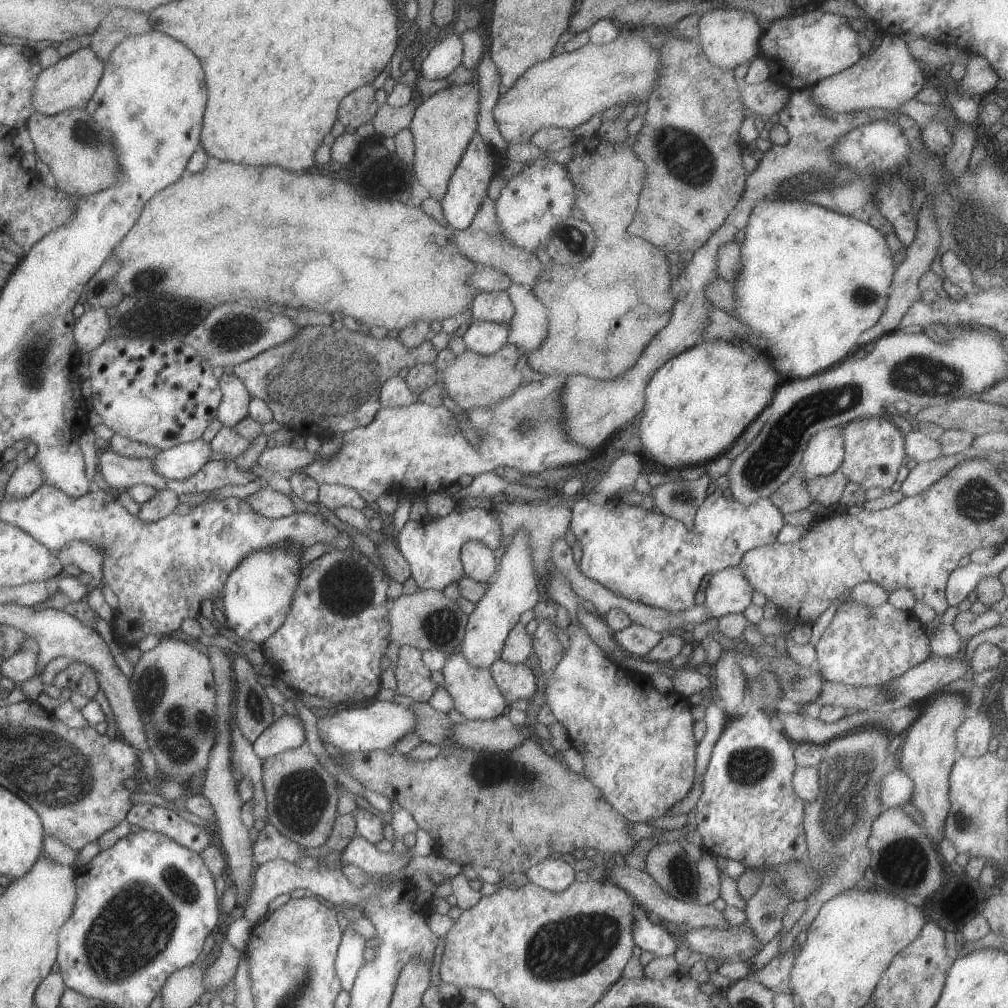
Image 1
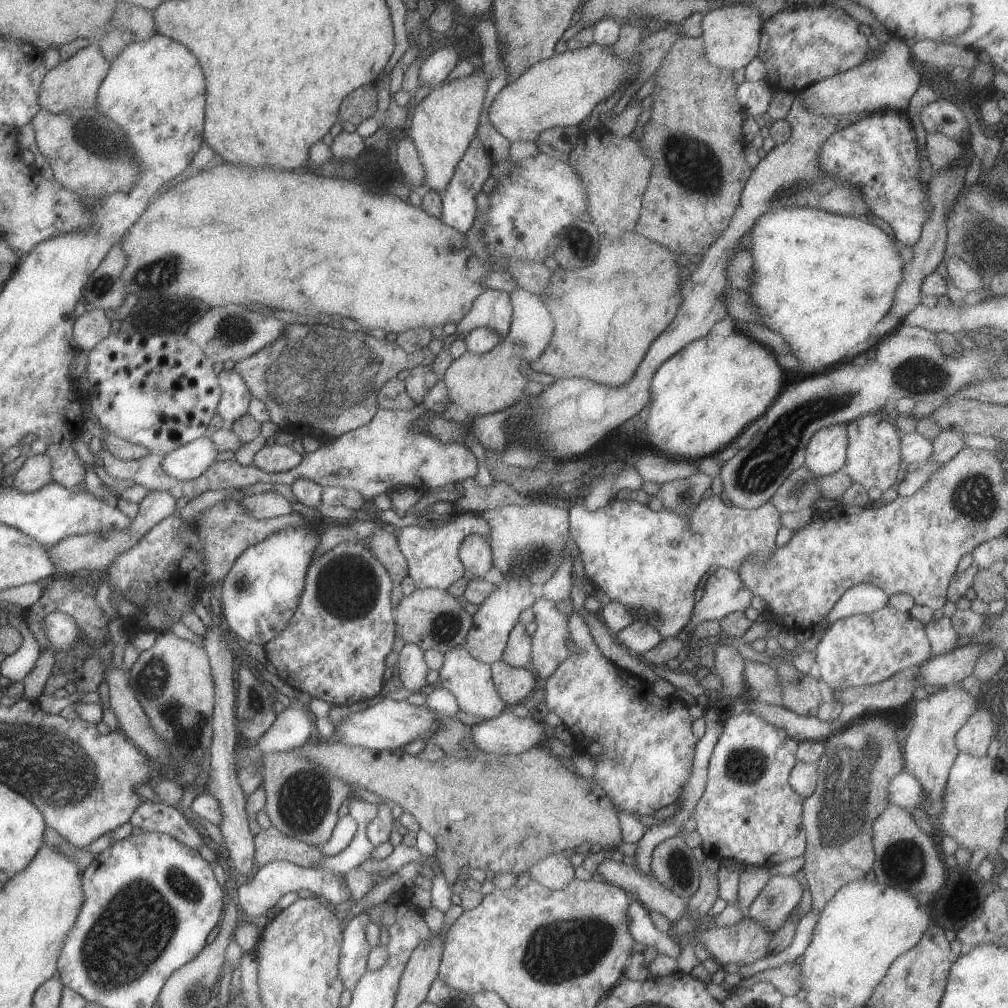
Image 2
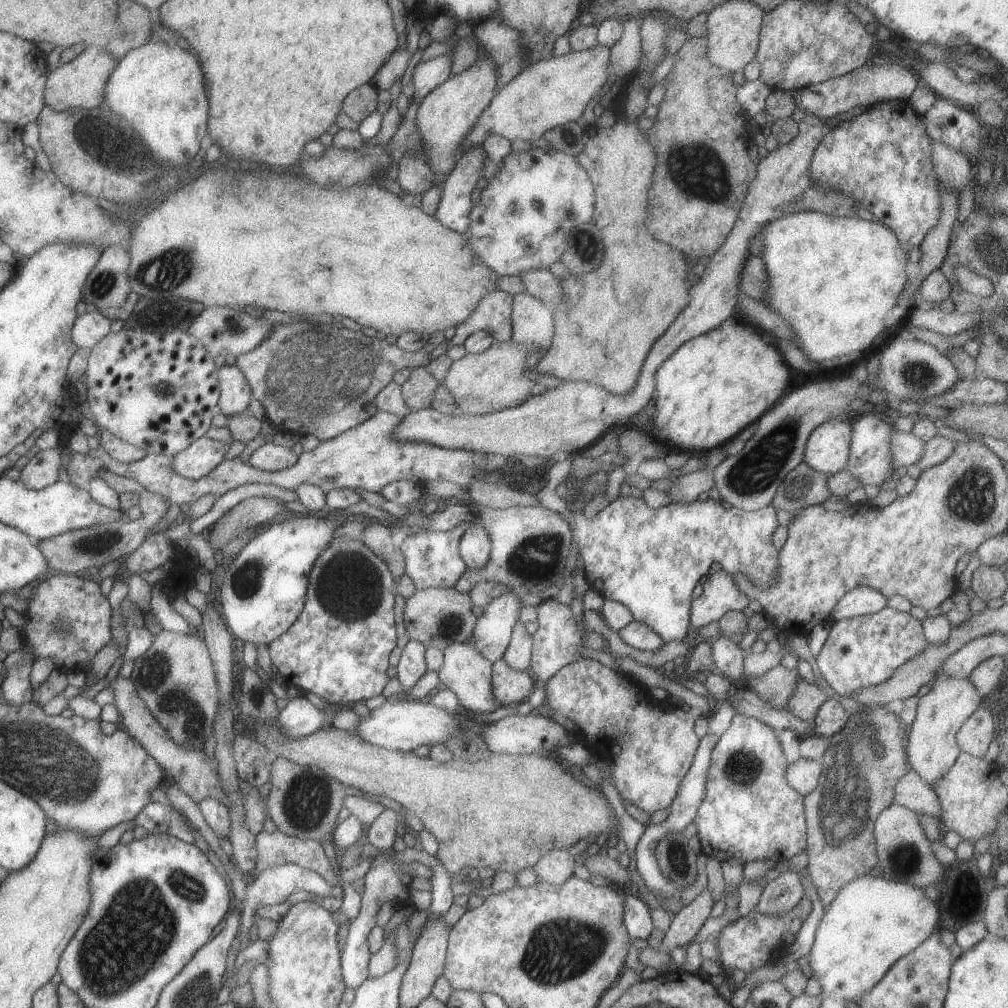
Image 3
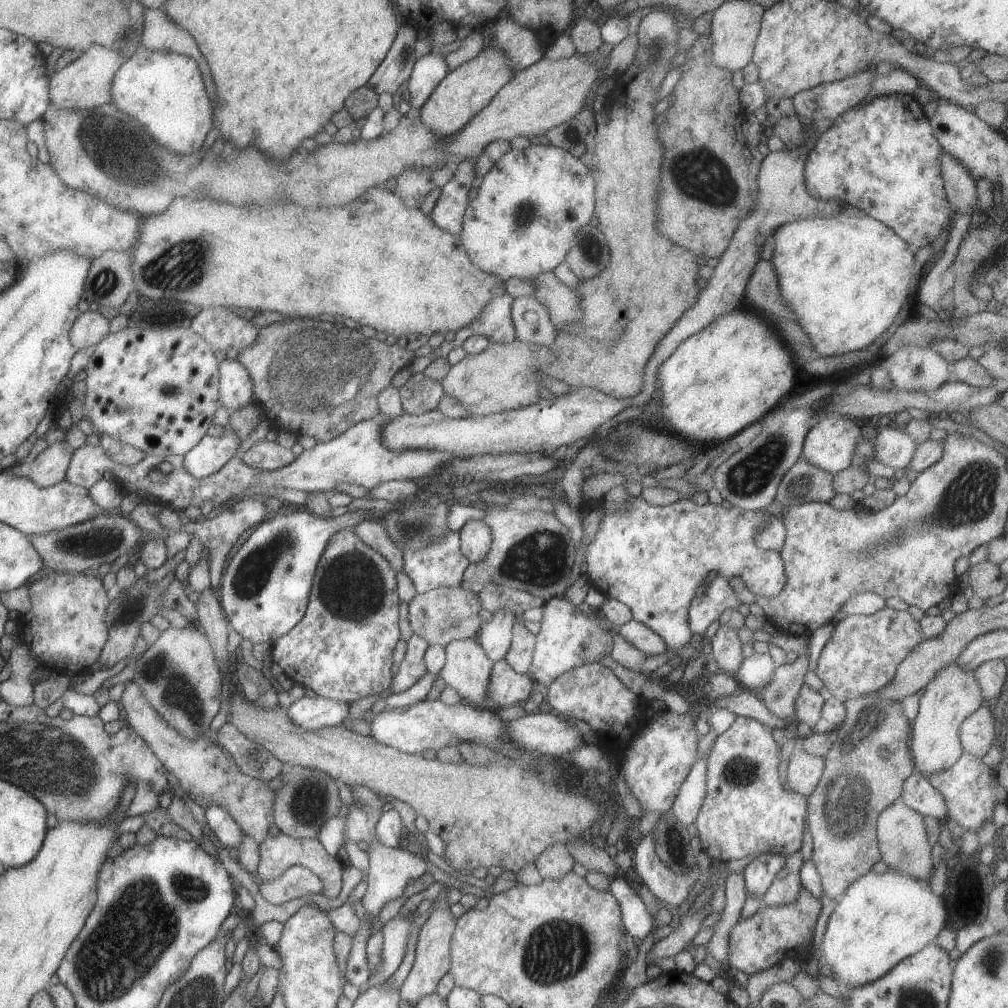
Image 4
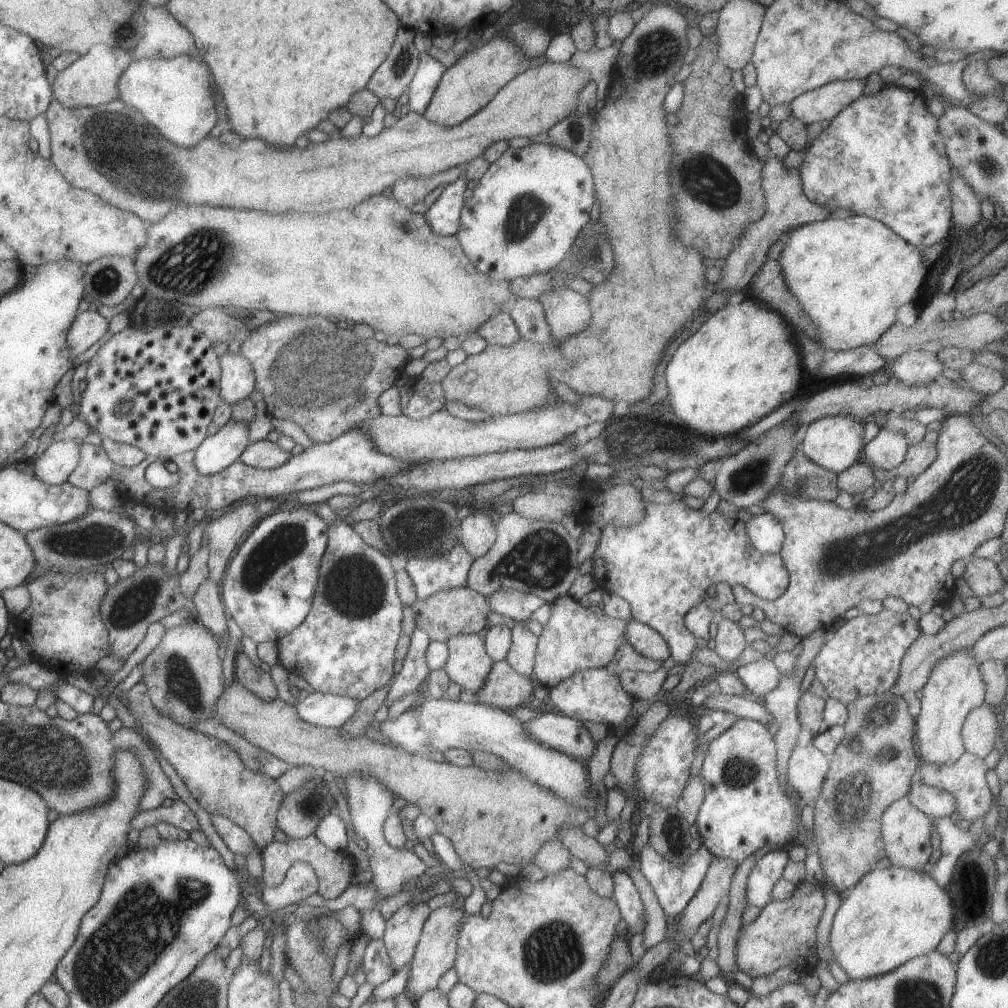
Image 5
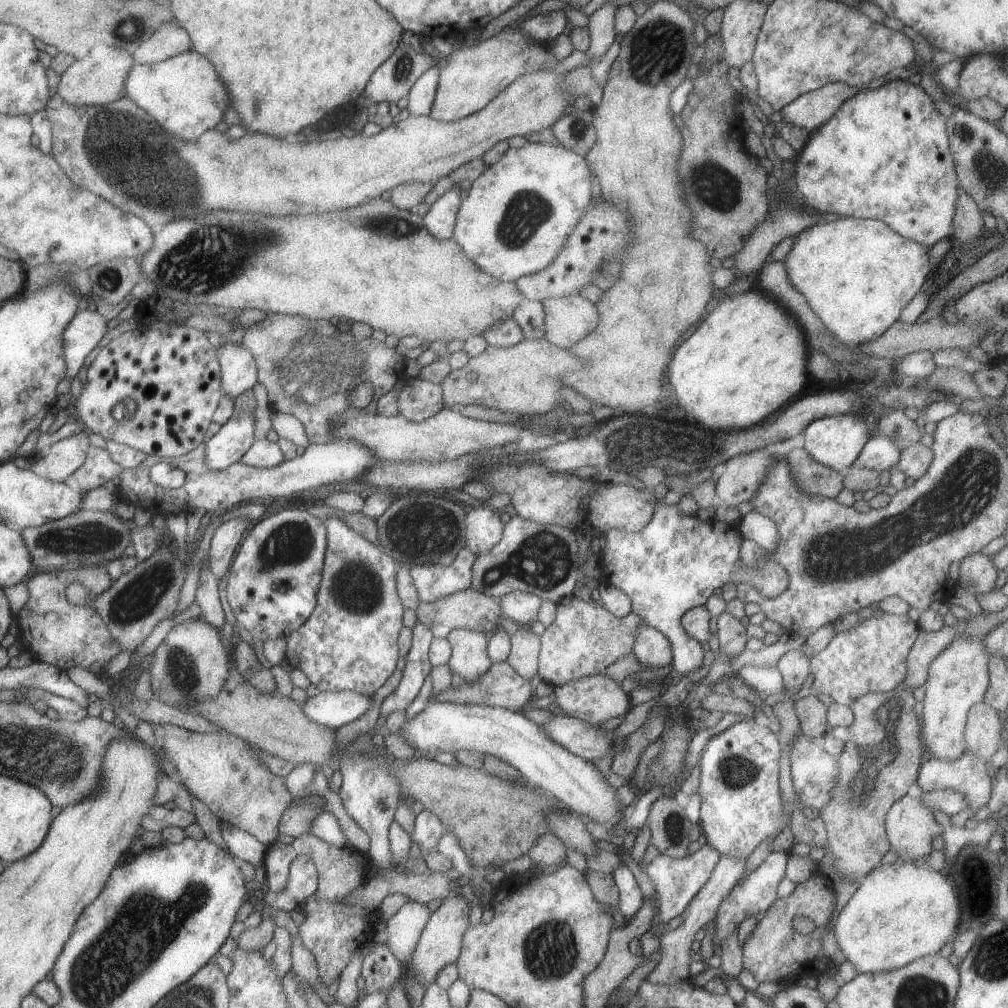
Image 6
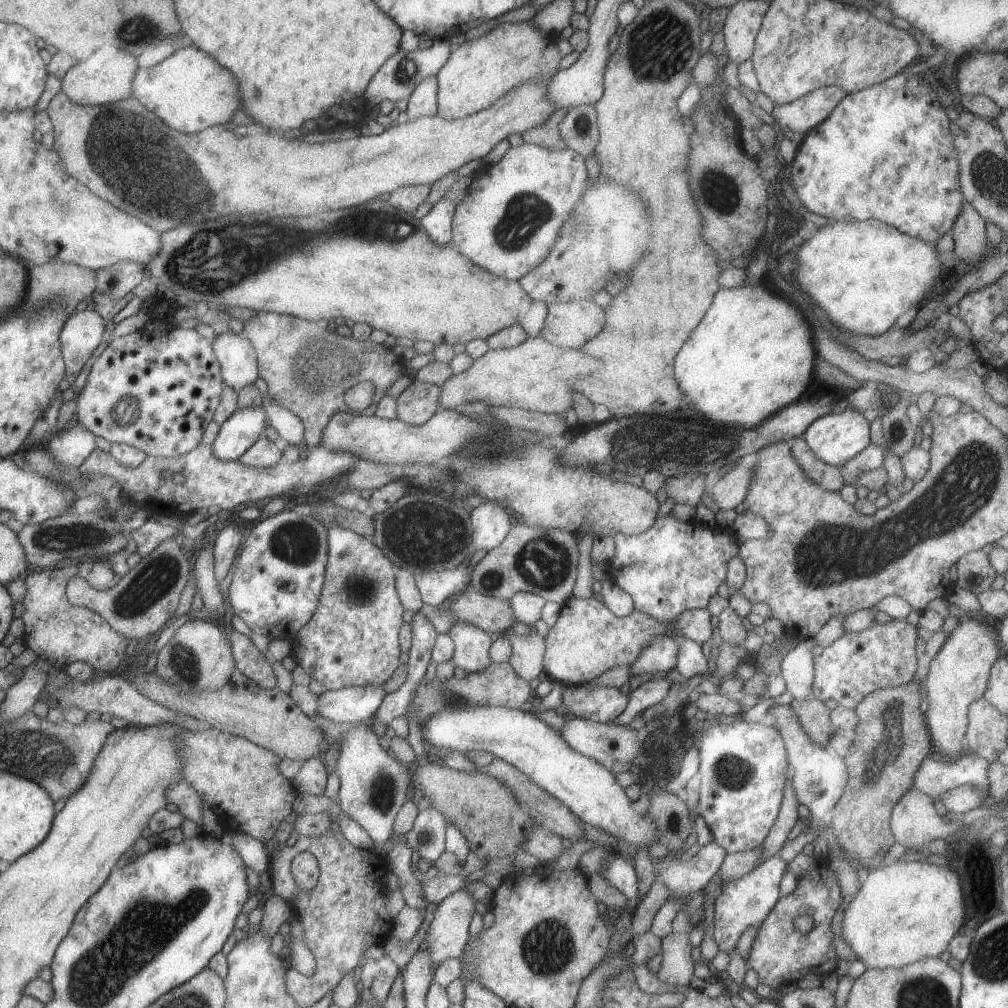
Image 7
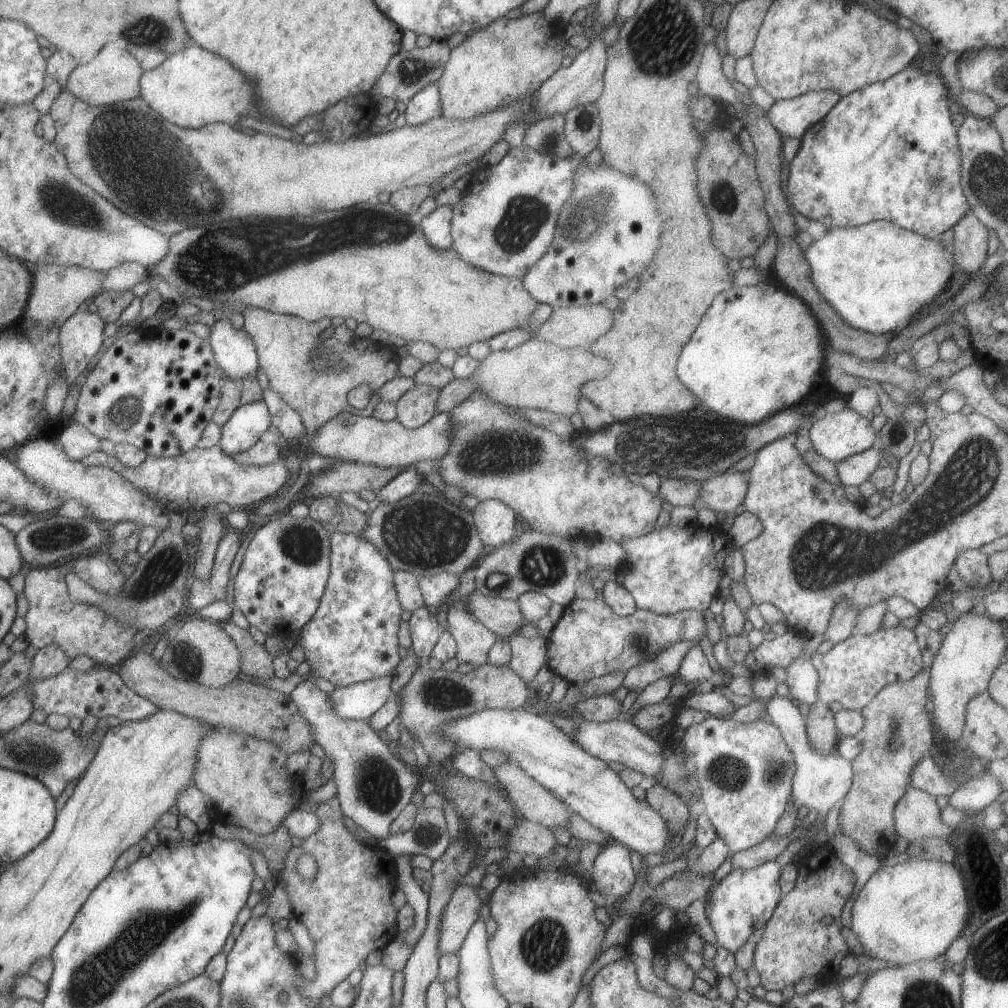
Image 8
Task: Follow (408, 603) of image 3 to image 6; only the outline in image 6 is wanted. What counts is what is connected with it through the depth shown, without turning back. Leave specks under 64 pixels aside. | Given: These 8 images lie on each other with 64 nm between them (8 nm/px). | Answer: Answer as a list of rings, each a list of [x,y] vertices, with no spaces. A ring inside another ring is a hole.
[[[466,589],[445,596],[433,603],[421,602],[415,610],[417,620],[430,628],[435,637],[447,638],[454,629],[470,629],[492,634],[500,627],[500,617],[505,617],[499,599],[486,596],[476,589]]]

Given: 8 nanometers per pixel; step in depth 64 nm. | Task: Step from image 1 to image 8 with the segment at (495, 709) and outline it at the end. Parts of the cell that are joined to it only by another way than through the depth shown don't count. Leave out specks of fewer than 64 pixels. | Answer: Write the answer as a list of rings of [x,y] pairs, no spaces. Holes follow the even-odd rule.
[[[468,596],[452,598],[442,604],[446,607],[450,634],[457,642],[457,655],[460,663],[468,662],[474,668],[487,663],[489,650],[500,638],[471,611]]]

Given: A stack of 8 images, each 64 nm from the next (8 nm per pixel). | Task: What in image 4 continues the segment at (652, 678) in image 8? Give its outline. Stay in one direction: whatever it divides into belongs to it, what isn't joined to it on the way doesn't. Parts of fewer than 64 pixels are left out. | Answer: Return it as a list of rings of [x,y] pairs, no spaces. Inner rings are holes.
[[[633,618],[619,627],[618,632],[626,641],[633,644],[634,648],[637,648],[644,654],[661,655],[669,650],[659,634],[656,634],[654,630]]]

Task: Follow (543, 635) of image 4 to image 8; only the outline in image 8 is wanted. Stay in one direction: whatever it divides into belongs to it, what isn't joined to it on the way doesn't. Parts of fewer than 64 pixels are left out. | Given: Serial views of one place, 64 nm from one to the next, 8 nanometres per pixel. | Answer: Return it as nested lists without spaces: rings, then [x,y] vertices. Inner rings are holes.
[[[603,597],[594,600],[576,598],[564,608],[563,615],[553,626],[553,631],[547,639],[546,664],[555,674],[560,675],[568,683],[581,683],[610,673],[621,672],[626,674],[635,666],[656,658],[660,650],[666,649],[671,644],[694,639],[699,641],[704,635],[706,635],[704,616],[694,609],[678,611],[671,615],[657,615],[649,610],[636,609],[631,615],[621,617],[606,604]]]

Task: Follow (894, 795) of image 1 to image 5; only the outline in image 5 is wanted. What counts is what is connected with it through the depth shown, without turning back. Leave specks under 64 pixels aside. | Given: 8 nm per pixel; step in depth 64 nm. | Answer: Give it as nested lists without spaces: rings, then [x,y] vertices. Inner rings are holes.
[[[917,776],[907,797],[915,807],[933,819],[950,817],[957,810],[957,800],[951,792],[928,786],[918,780]]]

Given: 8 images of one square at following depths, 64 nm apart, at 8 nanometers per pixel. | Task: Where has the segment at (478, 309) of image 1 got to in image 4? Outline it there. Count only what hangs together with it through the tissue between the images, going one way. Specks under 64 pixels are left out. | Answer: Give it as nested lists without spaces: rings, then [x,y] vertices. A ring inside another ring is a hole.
[[[507,292],[490,298],[481,315],[473,320],[467,327],[455,332],[452,342],[444,341],[437,349],[437,358],[446,357],[447,354],[472,335],[484,335],[491,343],[506,344],[517,339],[515,326],[511,317],[511,310],[515,298]]]

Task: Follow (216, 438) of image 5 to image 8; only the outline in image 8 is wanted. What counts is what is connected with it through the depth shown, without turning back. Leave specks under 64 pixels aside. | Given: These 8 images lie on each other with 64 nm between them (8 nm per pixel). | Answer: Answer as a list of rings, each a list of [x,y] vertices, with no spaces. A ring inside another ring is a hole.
[[[263,400],[241,404],[221,427],[218,445],[231,457],[252,448],[272,425],[271,418],[269,408]]]

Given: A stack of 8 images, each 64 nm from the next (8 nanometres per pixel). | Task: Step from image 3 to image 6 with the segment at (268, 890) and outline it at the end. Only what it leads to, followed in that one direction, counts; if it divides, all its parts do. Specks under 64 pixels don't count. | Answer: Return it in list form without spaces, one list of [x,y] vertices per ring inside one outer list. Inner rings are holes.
[[[298,855],[289,868],[289,882],[282,892],[268,892],[266,906],[270,908],[292,911],[312,896],[319,883],[319,872],[314,861],[304,855]]]

